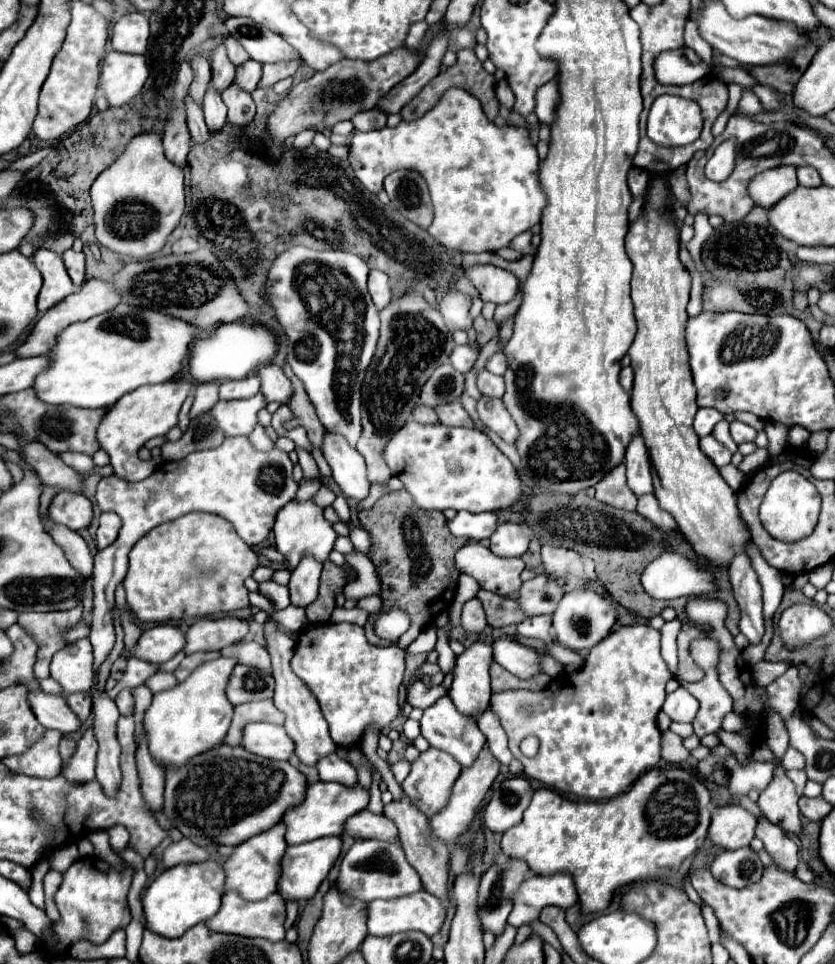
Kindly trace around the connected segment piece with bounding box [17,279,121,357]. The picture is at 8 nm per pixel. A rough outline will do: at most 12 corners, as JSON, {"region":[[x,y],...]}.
{"region":[[87,279],[35,323],[19,357],[47,355],[71,323],[119,305],[115,285]]}

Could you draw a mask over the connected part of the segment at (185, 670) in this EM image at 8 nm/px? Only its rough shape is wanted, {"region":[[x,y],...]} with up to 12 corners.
{"region":[[219,651],[189,655],[175,671],[185,681],[203,661],[221,657]]}

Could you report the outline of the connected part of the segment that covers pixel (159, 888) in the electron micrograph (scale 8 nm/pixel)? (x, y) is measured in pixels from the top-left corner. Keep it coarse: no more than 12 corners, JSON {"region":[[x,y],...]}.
{"region":[[213,859],[165,869],[145,891],[147,929],[179,937],[211,919],[225,873]]}

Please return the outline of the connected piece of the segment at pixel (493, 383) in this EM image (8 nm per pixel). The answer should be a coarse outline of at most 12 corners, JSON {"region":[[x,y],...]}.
{"region":[[485,369],[477,373],[477,389],[487,397],[503,397],[503,377]]}

